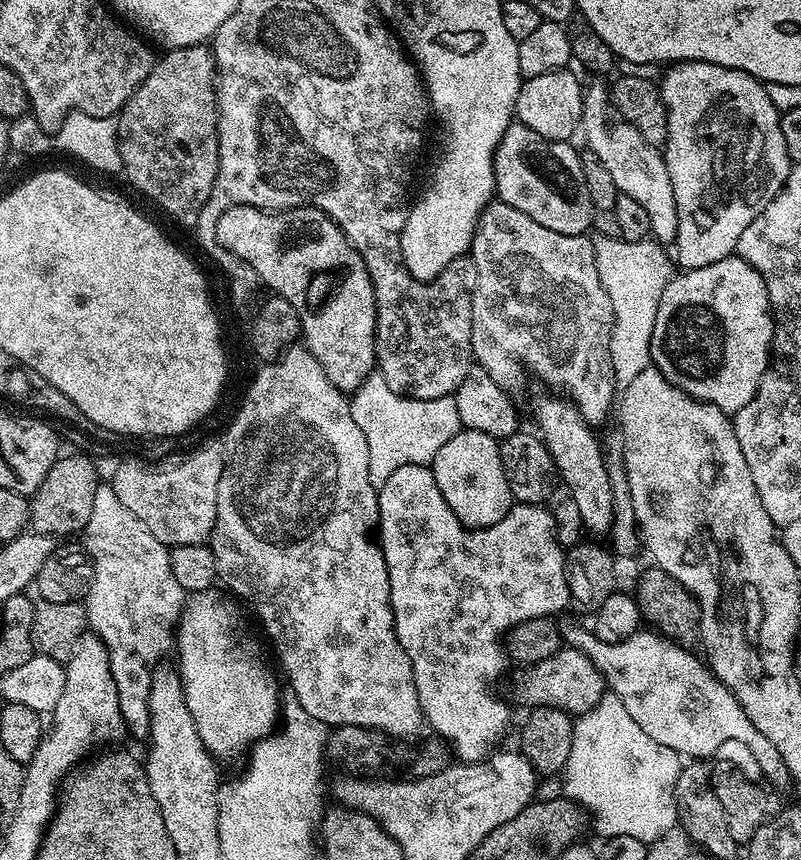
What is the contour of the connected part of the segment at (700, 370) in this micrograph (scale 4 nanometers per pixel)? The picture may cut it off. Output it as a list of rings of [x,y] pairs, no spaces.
[[[733,254],[718,262],[710,262],[710,266],[681,271],[669,280],[666,290],[662,290],[662,302],[658,302],[658,314],[654,318],[654,334],[650,338],[652,364],[675,388],[680,388],[687,396],[692,396],[696,400],[705,400],[708,404],[718,406],[718,410],[734,414],[738,410],[742,410],[742,406],[746,406],[746,402],[750,402],[750,398],[754,398],[754,394],[762,382],[762,374],[768,369],[770,363],[775,329],[776,322],[772,319],[770,298],[766,290],[766,282],[762,282],[762,274],[758,274],[758,270],[754,270],[754,266],[750,266],[750,262],[746,262],[742,257]]]

